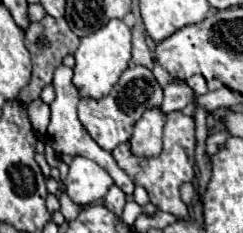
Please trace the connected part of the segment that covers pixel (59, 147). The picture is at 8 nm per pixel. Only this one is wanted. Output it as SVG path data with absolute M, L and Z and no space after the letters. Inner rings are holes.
M60 66L56 68L54 72L54 80L52 80L52 86L54 86L54 92L56 92L56 98L54 102L50 104L50 124L48 124L48 144L58 152L58 154L68 154L68 156L86 156L90 160L94 160L96 164L100 164L114 180L114 184L126 192L126 194L132 194L134 192L134 184L132 180L128 178L128 174L124 170L118 168L118 164L114 162L112 154L102 150L90 136L88 132L84 130L84 126L80 124L78 114L76 114L76 108L78 108L78 103L80 102L80 94L76 90L76 86L72 84L72 70L68 66Z

